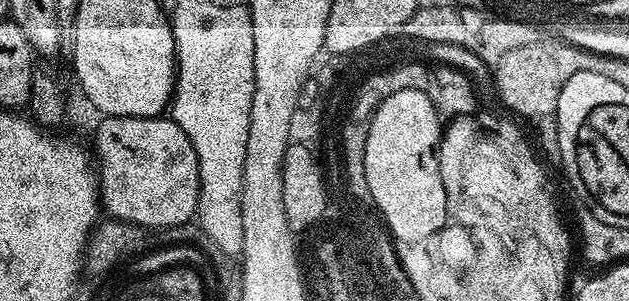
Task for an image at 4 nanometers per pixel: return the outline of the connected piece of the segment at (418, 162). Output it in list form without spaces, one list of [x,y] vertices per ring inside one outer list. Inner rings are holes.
[[[394,91],[380,106],[368,128],[368,138],[366,139],[366,165],[363,167],[369,172],[370,179],[373,181],[373,194],[380,200],[380,206],[386,207],[386,211],[404,211],[412,207],[420,207],[420,237],[424,233],[432,233],[440,221],[444,221],[444,189],[440,189],[440,177],[436,177],[436,157],[432,157],[432,145],[436,145],[436,117],[432,117],[434,103],[422,91]]]

